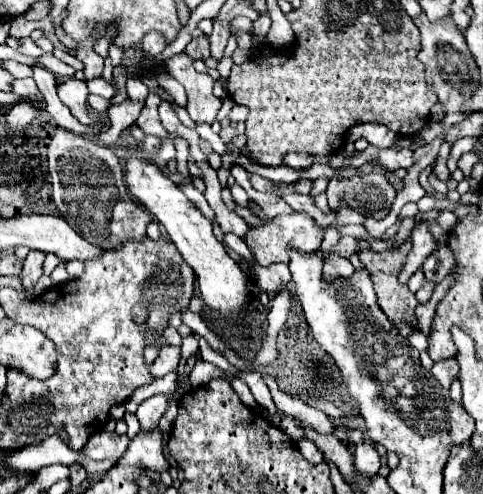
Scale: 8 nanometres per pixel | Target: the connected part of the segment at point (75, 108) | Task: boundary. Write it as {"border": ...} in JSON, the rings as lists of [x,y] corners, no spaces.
{"border":[[[69,77],[65,79],[63,87],[57,89],[59,93],[59,99],[63,101],[63,105],[67,105],[71,109],[71,113],[85,125],[91,125],[93,121],[89,119],[87,115],[87,83],[85,81],[79,81],[75,77]]]}

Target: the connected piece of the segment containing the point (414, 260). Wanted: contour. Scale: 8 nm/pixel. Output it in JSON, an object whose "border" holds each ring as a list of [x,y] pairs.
{"border":[[[421,219],[415,227],[413,227],[413,233],[411,233],[411,239],[413,239],[413,249],[407,257],[407,263],[405,267],[401,269],[401,275],[399,275],[399,281],[401,283],[407,283],[409,277],[421,267],[421,263],[437,249],[437,241],[435,237],[431,235],[429,231],[429,221],[427,219]]]}

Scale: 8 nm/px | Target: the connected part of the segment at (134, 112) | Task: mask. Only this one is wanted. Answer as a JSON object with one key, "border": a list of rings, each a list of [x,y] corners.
{"border":[[[131,99],[123,101],[119,105],[111,105],[107,109],[109,127],[107,127],[107,131],[99,133],[99,139],[103,141],[103,145],[115,145],[119,141],[119,133],[137,119],[141,109],[143,109],[143,103],[137,103]]]}

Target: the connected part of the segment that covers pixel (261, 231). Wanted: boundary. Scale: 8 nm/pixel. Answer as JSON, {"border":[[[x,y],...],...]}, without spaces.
{"border":[[[253,213],[253,217],[259,221],[259,225],[249,225],[249,231],[245,235],[245,243],[253,249],[253,257],[259,265],[271,265],[271,263],[289,263],[287,247],[293,247],[303,253],[317,251],[323,241],[323,229],[307,215],[307,213],[283,213],[273,219],[261,219]]]}

